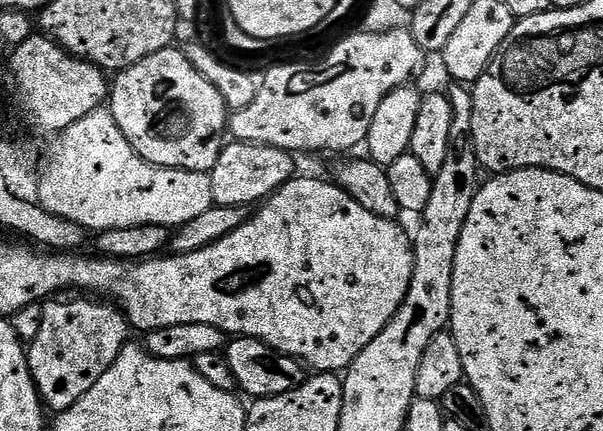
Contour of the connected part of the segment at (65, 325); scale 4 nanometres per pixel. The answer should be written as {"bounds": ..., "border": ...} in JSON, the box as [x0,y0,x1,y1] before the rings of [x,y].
{"bounds":[26,299,130,415],"border":[[[52,299],[44,305],[38,339],[30,342],[26,349],[28,366],[41,402],[56,415],[78,403],[78,399],[106,375],[130,341],[128,318],[115,304],[104,299],[60,300],[64,299]]]}

